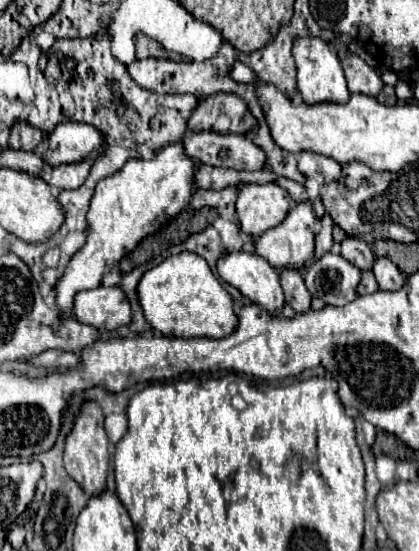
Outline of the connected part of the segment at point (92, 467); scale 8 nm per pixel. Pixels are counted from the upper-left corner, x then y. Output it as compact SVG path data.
M86 402L82 414L74 422L72 434L66 438L66 448L64 448L66 472L80 484L80 488L88 498L100 496L106 490L108 460L110 460L110 452L108 452L108 436L104 430L104 414L96 402Z

